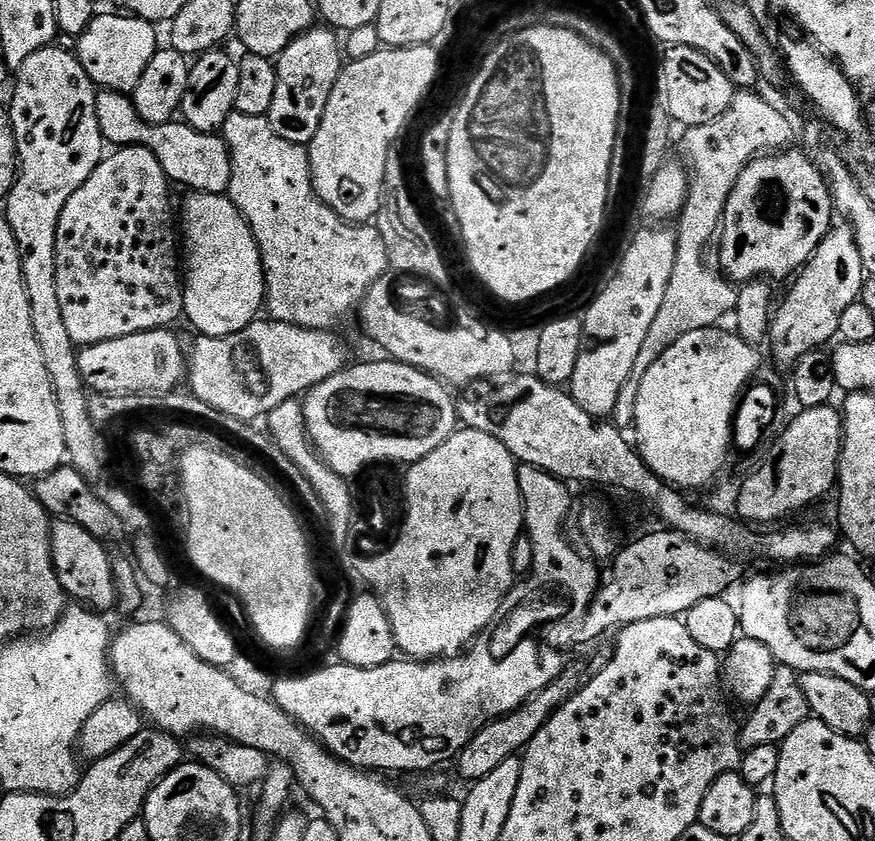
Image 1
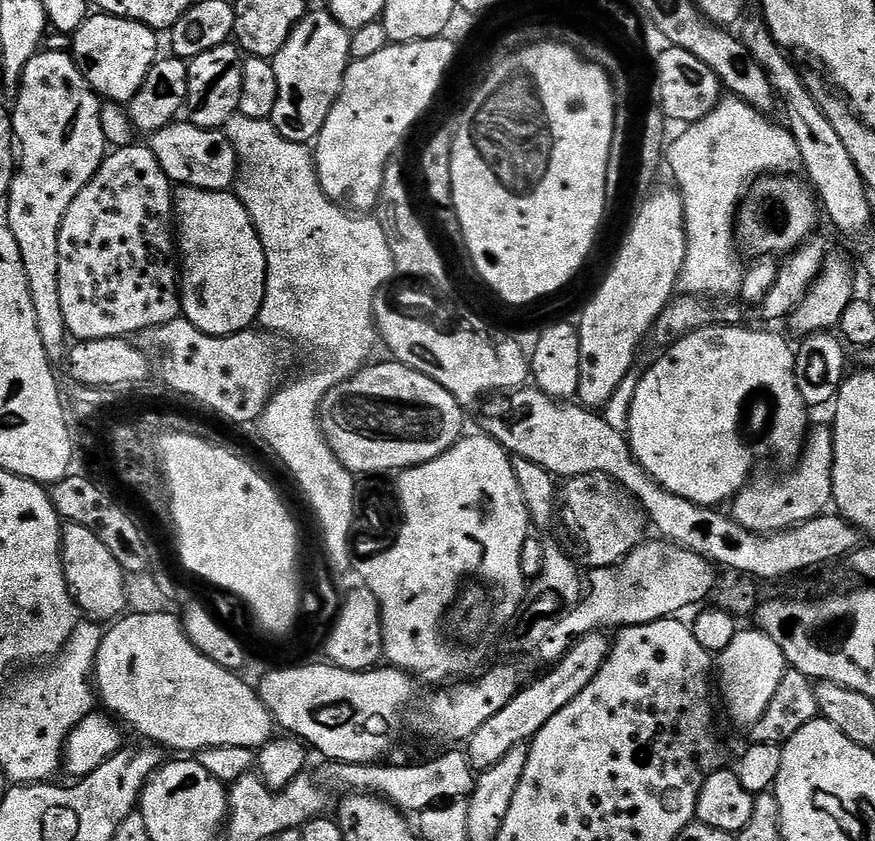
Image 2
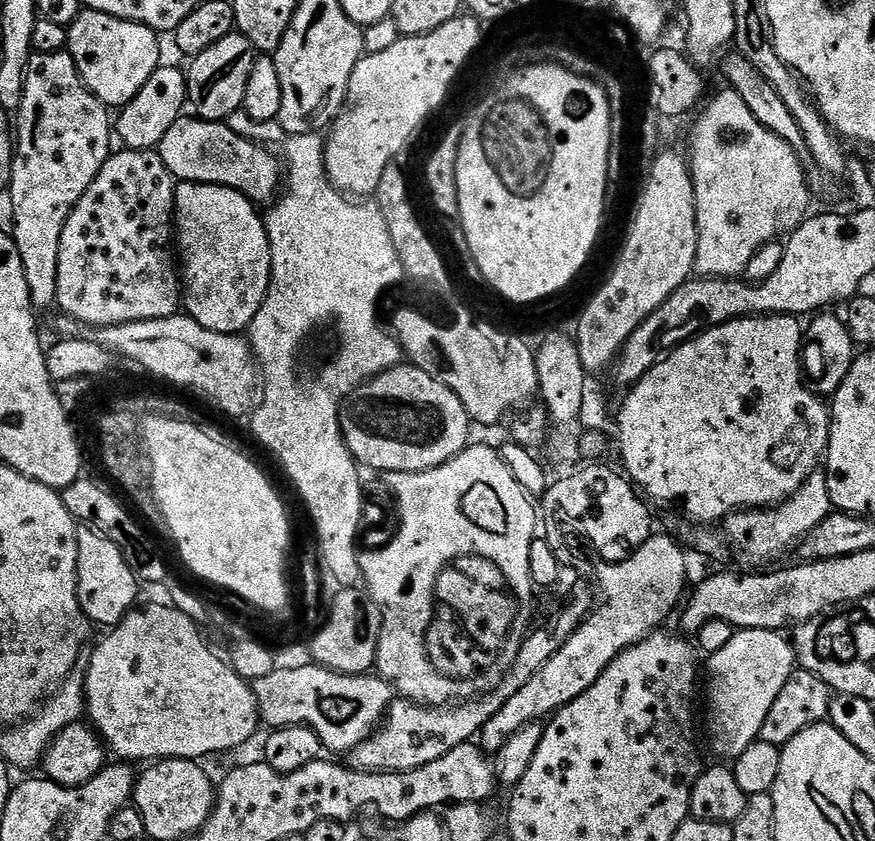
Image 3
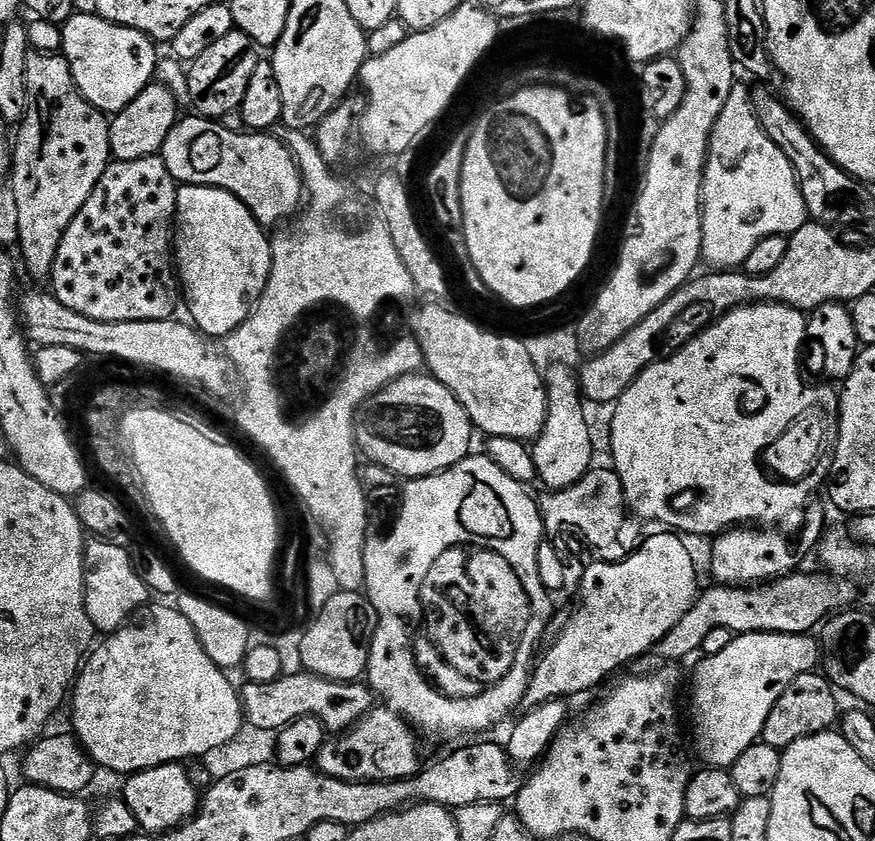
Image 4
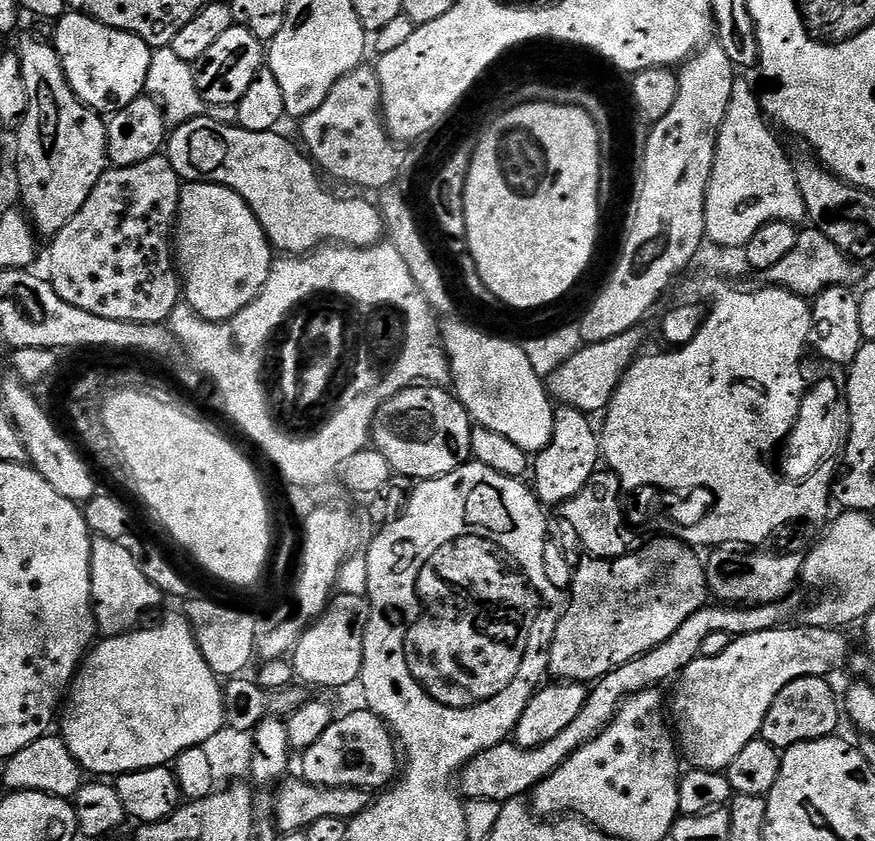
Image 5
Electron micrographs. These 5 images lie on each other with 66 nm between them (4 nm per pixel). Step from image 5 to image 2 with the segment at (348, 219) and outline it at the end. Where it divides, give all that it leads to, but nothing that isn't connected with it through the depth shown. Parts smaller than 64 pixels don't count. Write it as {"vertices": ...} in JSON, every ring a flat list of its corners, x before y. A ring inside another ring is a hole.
{"vertices":[[173,122,162,130,151,133,150,147,154,158,173,185,185,188,201,188,223,192,236,183,238,157,234,146,223,131,214,128,199,128,191,122]]}

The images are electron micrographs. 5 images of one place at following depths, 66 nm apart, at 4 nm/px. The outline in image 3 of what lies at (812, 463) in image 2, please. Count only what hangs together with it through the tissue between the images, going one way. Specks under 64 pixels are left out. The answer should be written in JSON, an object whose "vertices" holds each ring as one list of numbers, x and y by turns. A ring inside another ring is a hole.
{"vertices":[[817,470,810,478,806,478,804,485,795,489,783,504,771,508,737,510,724,517,723,535,726,540,728,535,733,550,748,563,745,565,768,566,775,556,782,555,792,543,795,545,803,541,805,536,809,536,814,526,821,524,833,511,830,490,826,486,826,475,823,471]]}

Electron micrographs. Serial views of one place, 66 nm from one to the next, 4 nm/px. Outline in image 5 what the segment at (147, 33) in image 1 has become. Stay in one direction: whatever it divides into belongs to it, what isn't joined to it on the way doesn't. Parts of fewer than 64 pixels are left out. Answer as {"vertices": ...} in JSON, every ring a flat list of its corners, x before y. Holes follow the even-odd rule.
{"vertices":[[75,10,65,11,55,21,54,47,62,62,62,70,70,86,87,108,101,114,111,114,130,106,145,91,153,48,142,38,117,28,106,26]]}

